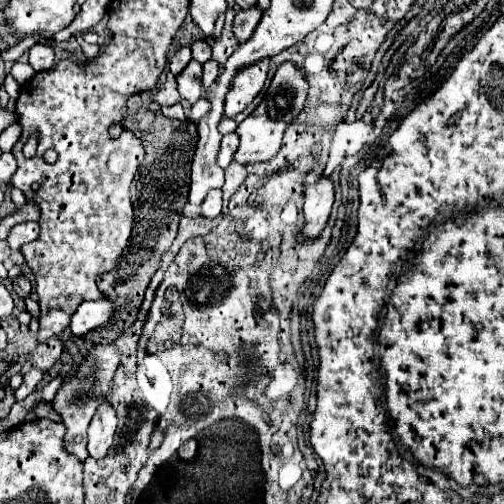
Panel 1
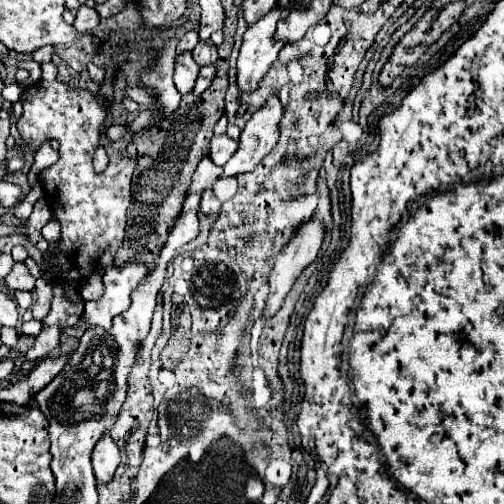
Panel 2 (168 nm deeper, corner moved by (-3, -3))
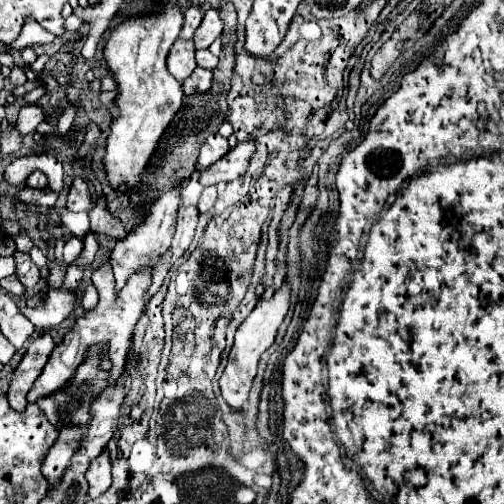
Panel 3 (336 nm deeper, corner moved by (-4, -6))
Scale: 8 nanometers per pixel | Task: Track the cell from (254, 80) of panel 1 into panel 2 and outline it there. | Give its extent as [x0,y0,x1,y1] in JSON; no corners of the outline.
[238,6,286,92]

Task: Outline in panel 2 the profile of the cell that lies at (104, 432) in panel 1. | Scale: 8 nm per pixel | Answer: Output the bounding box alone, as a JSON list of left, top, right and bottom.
[92,434,120,484]

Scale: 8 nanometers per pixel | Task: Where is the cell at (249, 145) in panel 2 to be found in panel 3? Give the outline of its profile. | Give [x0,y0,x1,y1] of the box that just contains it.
[199,139,255,187]

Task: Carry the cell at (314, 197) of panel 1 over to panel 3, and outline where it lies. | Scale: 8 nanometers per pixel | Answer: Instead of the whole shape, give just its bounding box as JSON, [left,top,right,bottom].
[219,281,291,409]

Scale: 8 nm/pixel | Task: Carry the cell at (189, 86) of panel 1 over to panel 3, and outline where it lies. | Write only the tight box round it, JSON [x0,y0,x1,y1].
[167,39,197,83]

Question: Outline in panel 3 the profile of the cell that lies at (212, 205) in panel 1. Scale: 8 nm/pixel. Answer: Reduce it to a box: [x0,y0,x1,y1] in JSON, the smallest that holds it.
[199,187,217,213]

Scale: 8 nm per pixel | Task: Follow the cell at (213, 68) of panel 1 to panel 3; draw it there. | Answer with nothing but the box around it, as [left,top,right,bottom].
[183,67,213,95]

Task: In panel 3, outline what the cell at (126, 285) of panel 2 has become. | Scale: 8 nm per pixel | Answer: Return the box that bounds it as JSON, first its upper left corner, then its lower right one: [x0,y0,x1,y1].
[109,187,181,291]

